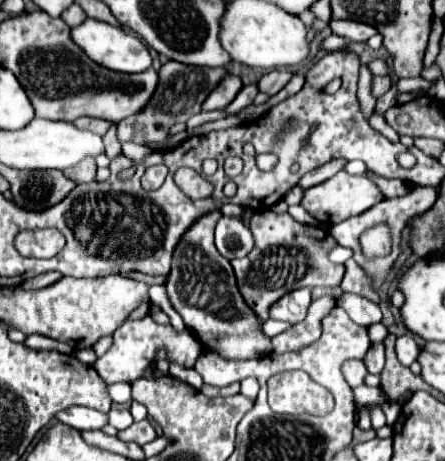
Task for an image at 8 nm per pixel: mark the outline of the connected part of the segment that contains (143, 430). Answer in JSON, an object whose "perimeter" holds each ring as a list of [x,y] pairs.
{"perimeter":[[[140,421],[140,423],[132,423],[128,429],[124,429],[124,431],[118,431],[118,439],[122,439],[122,441],[134,441],[134,443],[138,443],[138,445],[144,445],[144,443],[148,443],[148,441],[152,441],[152,439],[156,439],[156,431],[154,431],[154,427],[150,425],[150,421]]]}

